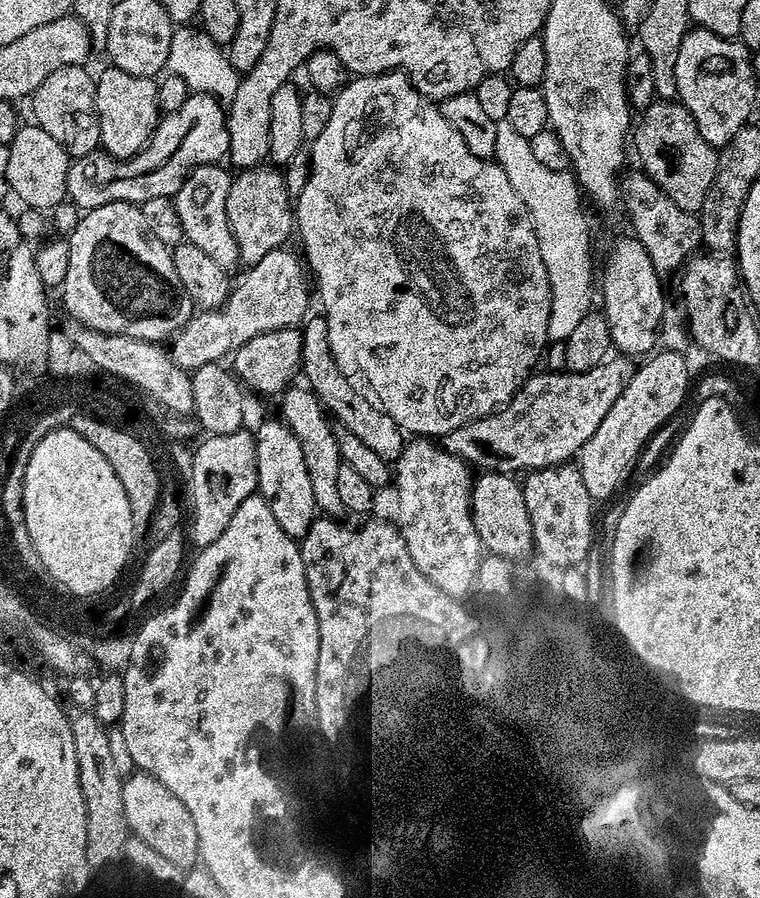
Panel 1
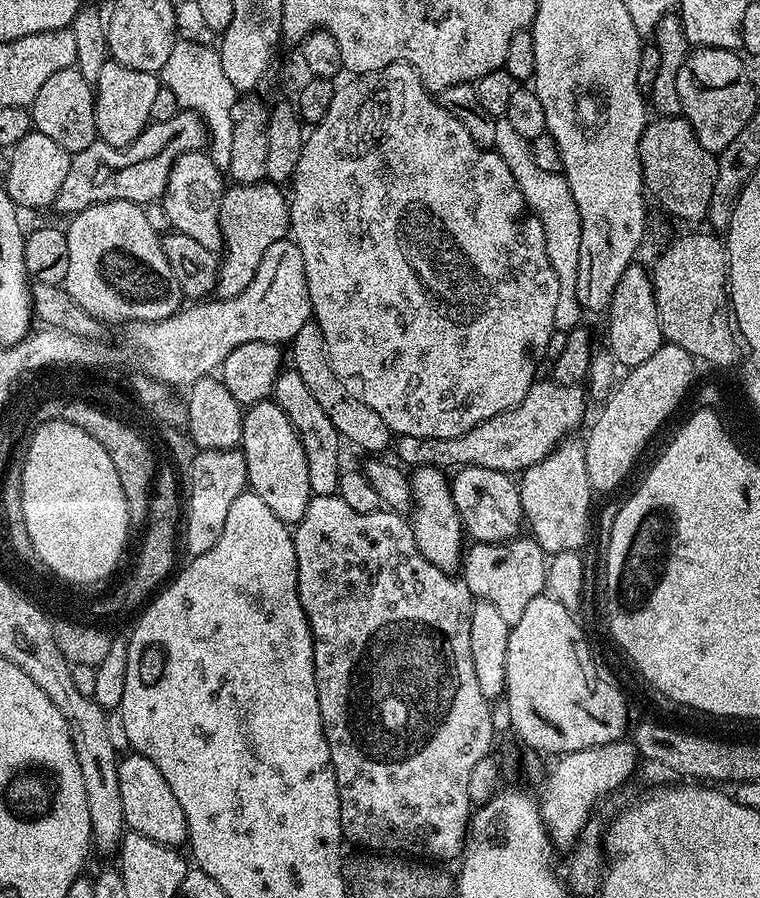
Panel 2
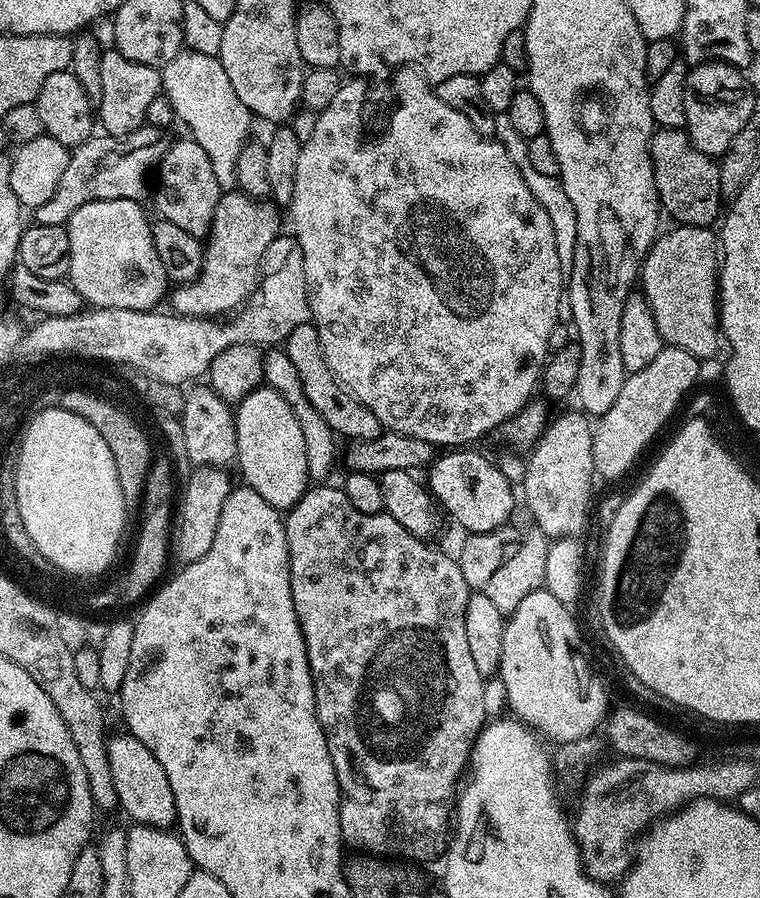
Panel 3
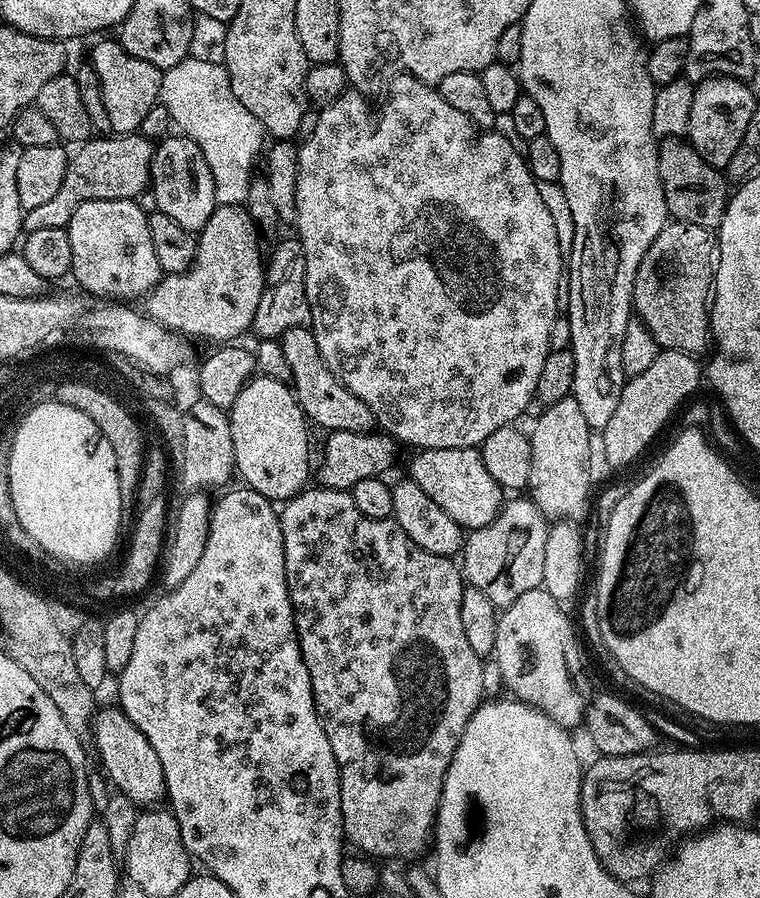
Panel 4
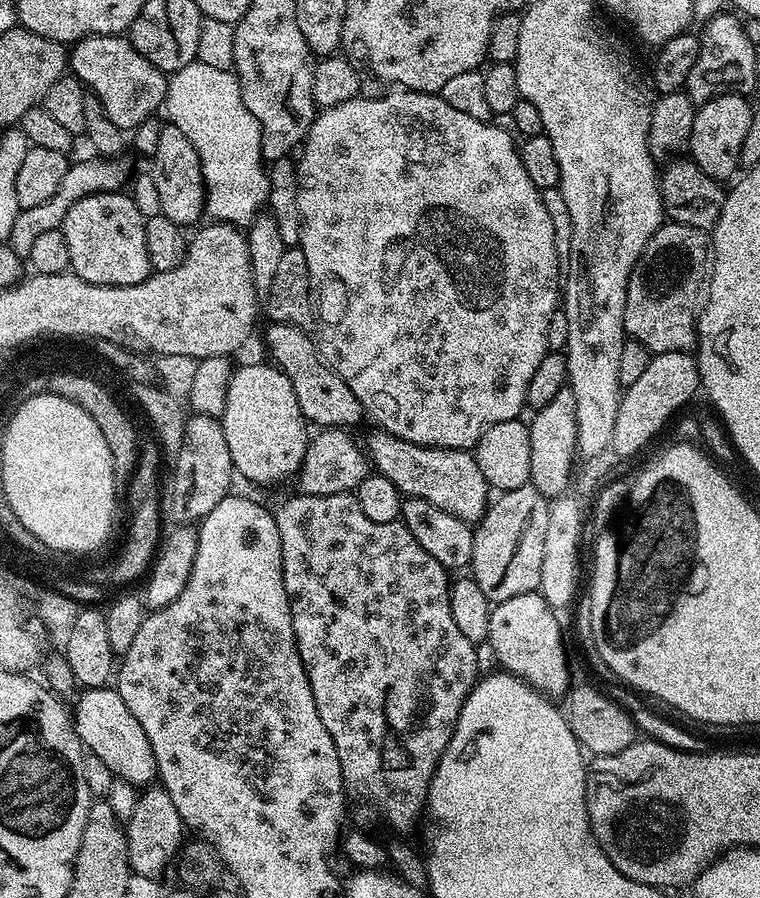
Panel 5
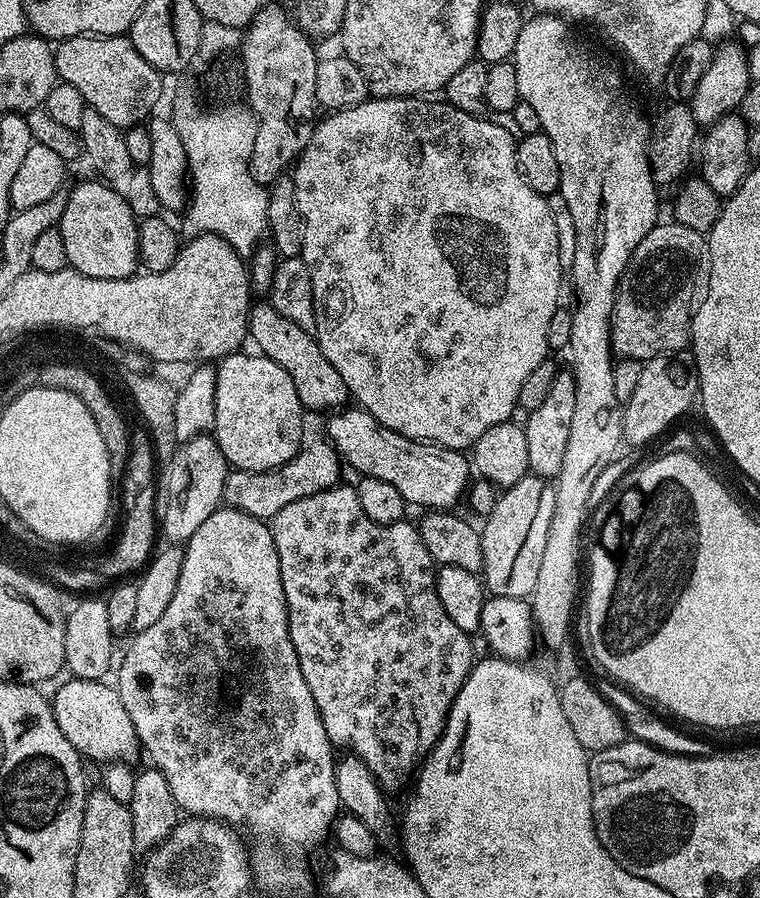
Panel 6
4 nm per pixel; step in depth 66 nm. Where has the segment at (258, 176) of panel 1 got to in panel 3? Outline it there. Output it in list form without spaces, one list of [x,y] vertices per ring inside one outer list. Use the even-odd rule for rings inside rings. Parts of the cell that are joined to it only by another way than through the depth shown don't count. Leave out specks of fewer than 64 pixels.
[[[228,190],[221,195],[218,206],[214,206],[214,218],[204,244],[204,261],[198,278],[191,284],[171,289],[171,311],[175,315],[211,320],[227,317],[244,307],[260,280],[260,265],[264,263],[266,246],[270,246],[270,242],[282,232],[275,210],[271,203],[254,200],[239,190]]]

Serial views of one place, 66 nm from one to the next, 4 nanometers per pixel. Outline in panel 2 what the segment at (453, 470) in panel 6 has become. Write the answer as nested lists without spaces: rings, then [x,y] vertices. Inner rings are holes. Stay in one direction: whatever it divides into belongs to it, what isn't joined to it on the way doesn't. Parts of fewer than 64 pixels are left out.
[[[473,464],[457,467],[455,472],[456,477],[453,475],[450,480],[452,497],[458,506],[465,533],[473,541],[497,544],[503,540],[514,540],[521,535],[525,518],[520,501],[520,486],[509,473]]]

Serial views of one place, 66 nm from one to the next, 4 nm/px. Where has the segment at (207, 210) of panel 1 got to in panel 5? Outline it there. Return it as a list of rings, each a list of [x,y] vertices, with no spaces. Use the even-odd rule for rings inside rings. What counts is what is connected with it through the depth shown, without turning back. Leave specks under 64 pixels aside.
[[[171,126],[162,127],[162,138],[158,150],[150,157],[152,164],[152,184],[156,187],[156,200],[160,203],[159,215],[170,218],[170,222],[181,226],[195,225],[204,210],[204,179],[200,169],[200,156],[190,146],[186,134]]]

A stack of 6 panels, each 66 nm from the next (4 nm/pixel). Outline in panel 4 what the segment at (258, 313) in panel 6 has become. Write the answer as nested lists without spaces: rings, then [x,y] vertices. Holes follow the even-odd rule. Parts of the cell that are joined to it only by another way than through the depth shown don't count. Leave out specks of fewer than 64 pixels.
[[[311,327],[291,328],[279,337],[282,352],[286,356],[287,365],[292,375],[290,387],[296,394],[305,416],[313,425],[316,424],[328,432],[350,430],[351,432],[373,431],[372,411],[362,399],[358,398],[340,381],[326,366],[322,354],[318,350],[318,342],[314,338]]]

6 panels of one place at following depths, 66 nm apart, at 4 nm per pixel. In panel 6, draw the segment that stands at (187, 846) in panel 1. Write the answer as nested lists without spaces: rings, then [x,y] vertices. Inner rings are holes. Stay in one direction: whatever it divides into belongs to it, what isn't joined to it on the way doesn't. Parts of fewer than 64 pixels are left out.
[[[68,678],[65,681],[56,693],[51,693],[50,703],[62,734],[66,734],[76,753],[88,762],[134,761],[136,752],[141,751],[140,739],[115,687],[104,680]]]

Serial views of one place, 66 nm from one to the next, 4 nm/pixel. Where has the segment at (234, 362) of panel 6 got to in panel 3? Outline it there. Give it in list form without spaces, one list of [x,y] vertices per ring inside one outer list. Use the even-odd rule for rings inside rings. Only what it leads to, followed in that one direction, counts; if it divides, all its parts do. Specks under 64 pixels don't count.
[[[261,386],[246,394],[246,398],[235,405],[234,413],[237,432],[235,463],[240,464],[243,483],[262,494],[270,506],[281,510],[293,508],[308,491],[310,479],[306,466],[305,441],[289,402],[279,392]]]

